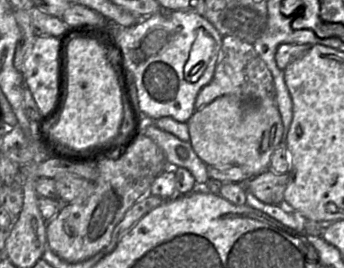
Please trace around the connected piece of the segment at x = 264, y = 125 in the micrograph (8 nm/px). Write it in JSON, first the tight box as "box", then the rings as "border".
{"box":[186,89,283,177],"border":[[[275,89],[274,97],[263,100],[241,100],[235,95],[218,97],[202,109],[195,110],[186,123],[192,148],[207,166],[240,166],[247,168],[250,177],[269,168],[271,156],[282,142],[283,124],[275,101]]]}

